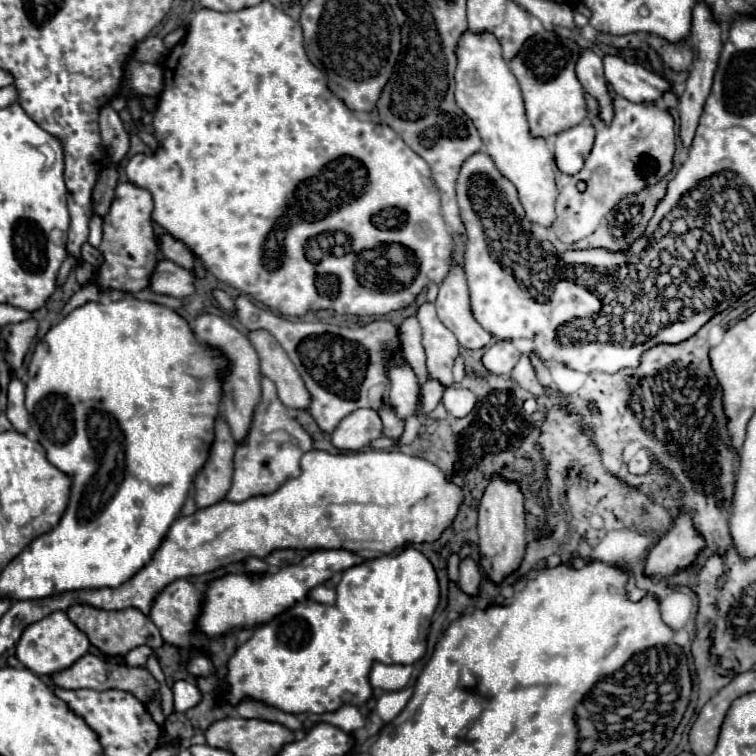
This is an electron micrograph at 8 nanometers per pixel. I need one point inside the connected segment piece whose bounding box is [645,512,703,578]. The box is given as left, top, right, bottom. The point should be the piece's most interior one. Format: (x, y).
(680, 544)

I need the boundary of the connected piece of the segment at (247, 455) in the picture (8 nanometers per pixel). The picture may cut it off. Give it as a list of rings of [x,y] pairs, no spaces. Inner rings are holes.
[[[269,378],[261,380],[261,400],[255,406],[253,422],[247,436],[237,442],[235,448],[235,472],[233,482],[225,498],[229,502],[243,502],[251,496],[265,496],[275,492],[285,480],[299,476],[299,460],[305,452],[313,448],[311,436],[287,414],[283,402],[279,402],[275,384]]]

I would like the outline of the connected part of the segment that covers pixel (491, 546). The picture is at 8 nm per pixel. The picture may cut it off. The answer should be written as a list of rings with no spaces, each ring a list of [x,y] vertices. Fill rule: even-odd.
[[[493,474],[483,490],[479,502],[477,516],[477,532],[479,532],[479,552],[481,552],[481,568],[493,582],[501,582],[509,576],[521,562],[525,554],[525,498],[519,482],[507,480],[501,474]]]

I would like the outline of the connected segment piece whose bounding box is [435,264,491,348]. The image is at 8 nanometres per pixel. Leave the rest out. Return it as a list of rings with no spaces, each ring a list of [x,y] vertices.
[[[459,264],[439,286],[435,308],[439,320],[457,336],[463,348],[485,348],[489,344],[491,334],[473,318],[467,280]]]

